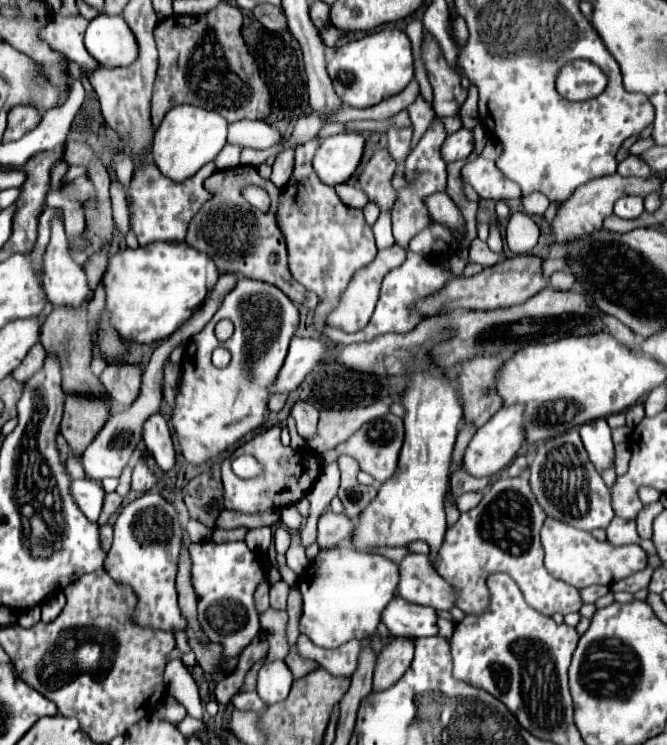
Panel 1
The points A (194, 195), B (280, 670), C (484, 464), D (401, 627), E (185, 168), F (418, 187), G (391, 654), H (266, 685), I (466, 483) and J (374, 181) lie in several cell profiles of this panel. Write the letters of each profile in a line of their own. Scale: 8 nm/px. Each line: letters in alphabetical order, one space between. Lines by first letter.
A
B H
C
D
E
F
G
I
J

